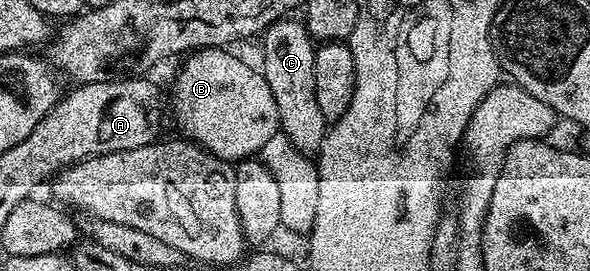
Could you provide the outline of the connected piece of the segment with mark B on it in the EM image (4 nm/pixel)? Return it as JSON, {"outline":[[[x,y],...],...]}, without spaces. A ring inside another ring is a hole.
{"outline":[[[201,48],[193,50],[183,59],[180,71],[176,74],[176,83],[172,86],[172,114],[176,117],[176,126],[187,141],[199,144],[224,162],[235,164],[245,158],[259,155],[260,149],[278,133],[278,104],[274,104],[274,92],[266,84],[263,73],[248,62],[243,62],[228,48]]]}

